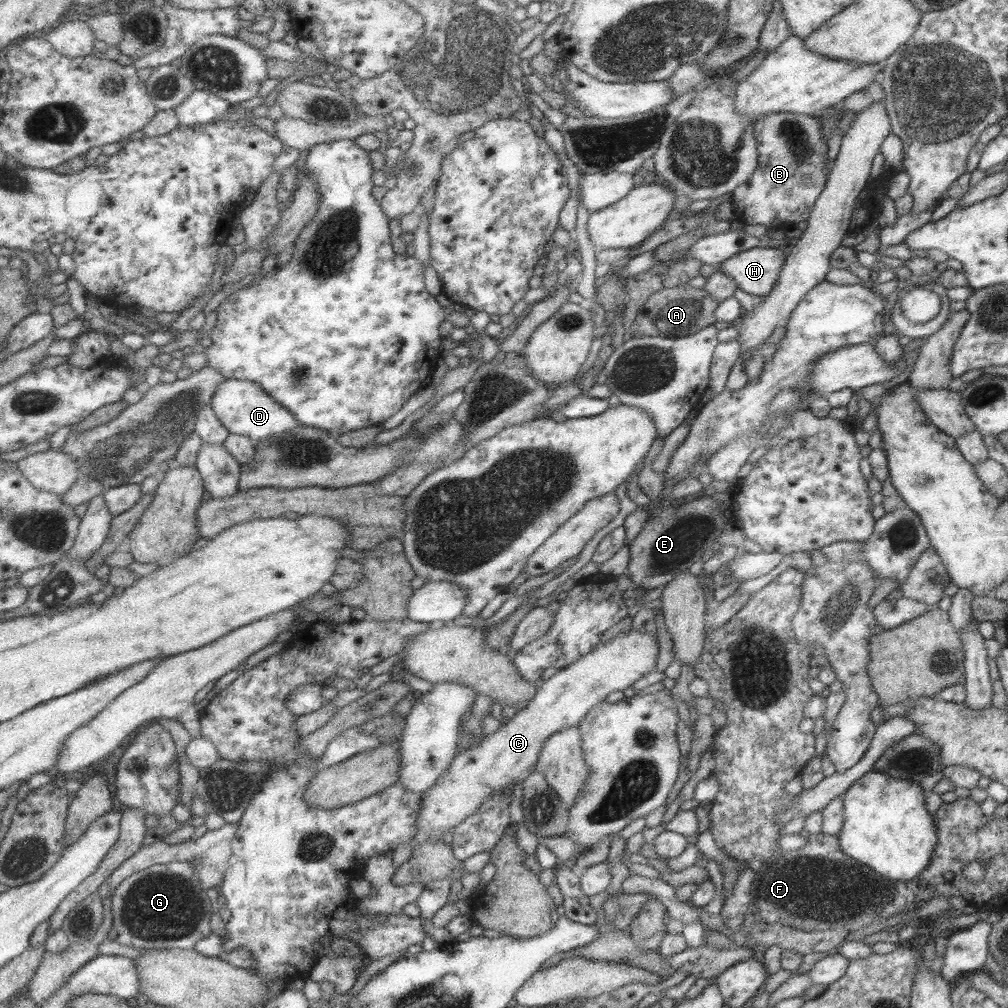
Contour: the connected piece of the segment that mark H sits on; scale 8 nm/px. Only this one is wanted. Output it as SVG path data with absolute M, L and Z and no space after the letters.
M758 246L733 254L718 265L718 270L731 278L738 290L765 296L775 287L783 262L779 248Z

